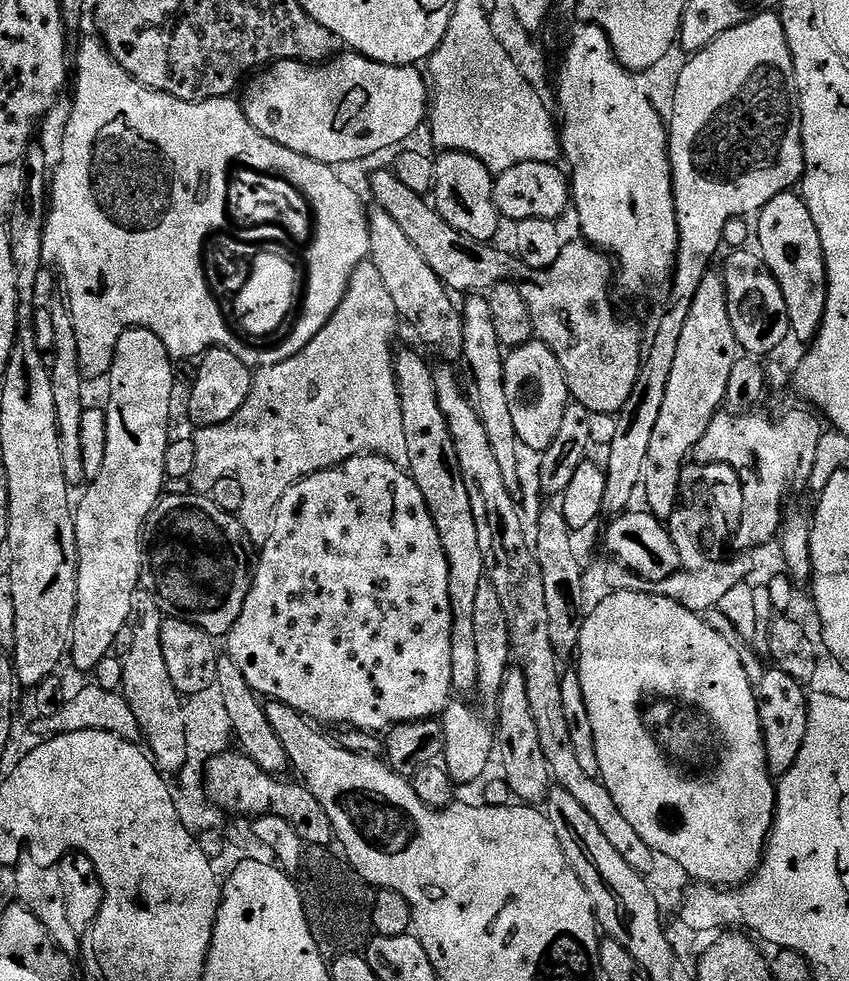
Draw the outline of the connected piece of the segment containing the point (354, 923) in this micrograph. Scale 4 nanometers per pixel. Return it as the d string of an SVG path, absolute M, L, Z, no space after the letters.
M313 847L305 851L300 862L298 887L304 903L310 934L325 958L351 956L359 953L373 935L373 889L350 865L340 868L339 855L327 847Z

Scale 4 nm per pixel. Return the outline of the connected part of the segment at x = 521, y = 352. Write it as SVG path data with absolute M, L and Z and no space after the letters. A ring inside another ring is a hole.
M529 342L521 348L511 349L503 357L506 399L510 404L510 415L514 420L519 443L526 449L533 448L536 454L554 442L558 426L562 426L562 414L567 410L570 397L564 371L550 349L539 342Z

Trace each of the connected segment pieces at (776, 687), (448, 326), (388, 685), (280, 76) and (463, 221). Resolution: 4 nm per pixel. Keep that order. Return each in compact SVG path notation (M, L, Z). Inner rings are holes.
M772 666L769 669L769 672L761 674L760 680L758 676L754 684L756 709L764 739L765 762L773 777L779 778L787 774L790 766L794 766L794 762L802 750L802 742L806 742L810 696L805 685L790 678L790 674L786 674L781 668Z
M372 206L367 209L367 215L370 262L374 266L378 266L378 274L382 274L382 282L386 282L386 290L390 294L390 298L394 298L397 317L401 321L409 320L413 330L430 347L437 348L448 359L445 361L456 362L452 361L456 359L459 361L463 350L463 322L457 306L455 308L452 305L451 298L453 299L453 297L450 295L449 289L444 287L438 274L434 274L434 270L430 270L430 266L426 266L426 258L422 258L422 254L418 254L418 250L414 250L414 242L410 242L410 238L406 238L406 233L398 227L398 222L394 222L394 218L390 218L390 214L386 214L386 210L382 210L379 206Z
M365 454L350 458L326 472L307 476L285 494L282 502L278 502L270 538L259 549L254 564L252 589L246 598L246 606L242 606L238 622L234 622L227 634L226 655L234 662L234 666L238 666L243 683L261 697L282 702L320 726L340 724L336 726L351 726L361 732L380 734L398 724L439 717L448 707L454 696L450 678L451 629L448 563L438 530L434 526L434 518L426 506L426 498L422 498L422 490L418 490L405 469L399 468L386 457Z
M351 50L345 51L339 58L333 58L325 63L309 66L300 63L299 60L277 60L274 64L269 64L263 69L261 76L253 75L247 81L243 89L242 107L246 118L257 130L266 138L294 150L298 154L308 156L312 160L317 160L326 165L333 165L338 162L351 162L355 159L366 158L367 155L374 154L375 151L383 150L386 147L394 147L404 138L413 134L418 126L425 123L426 117L430 111L430 84L420 73L421 69L416 66L405 66L403 64L379 64L376 60L367 60L365 56L359 55Z
M441 151L434 161L434 185L430 196L439 216L463 236L481 242L495 241L496 231L502 225L502 217L494 206L492 197L493 172L485 164L478 162L478 158L465 152Z

